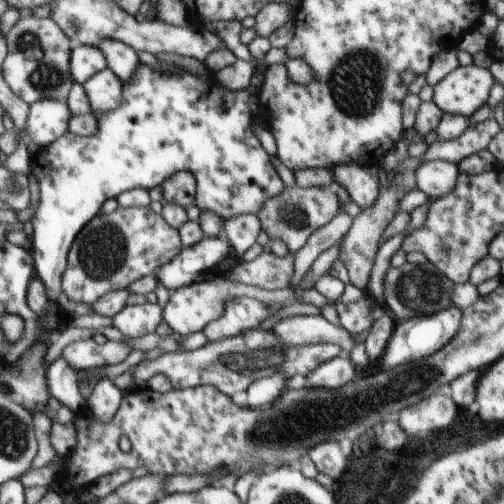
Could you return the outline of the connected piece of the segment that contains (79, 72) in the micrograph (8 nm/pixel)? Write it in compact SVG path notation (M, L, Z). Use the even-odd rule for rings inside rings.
M78 45L71 49L69 67L74 82L83 85L89 78L107 68L107 58L100 47Z

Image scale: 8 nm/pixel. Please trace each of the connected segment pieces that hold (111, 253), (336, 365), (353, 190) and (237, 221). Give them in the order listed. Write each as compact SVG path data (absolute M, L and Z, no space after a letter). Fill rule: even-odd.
M118 207L114 212L98 213L74 239L62 275L64 305L95 303L110 291L127 289L139 278L154 275L183 249L179 231L150 207Z
M341 353L337 357L316 367L299 383L306 387L339 389L356 376L356 367L348 354Z
M344 161L334 165L332 170L335 186L346 189L351 200L367 209L379 195L380 183L378 170L381 165L366 166L352 161Z
M248 213L226 219L222 224L222 233L231 248L241 256L254 245L260 236L261 222L257 215Z

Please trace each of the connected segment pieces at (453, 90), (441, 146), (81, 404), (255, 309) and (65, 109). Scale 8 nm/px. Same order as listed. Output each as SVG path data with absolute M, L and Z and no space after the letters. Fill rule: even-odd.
M477 65L458 67L433 86L433 101L444 113L469 119L487 104L495 80L492 73Z
M493 118L476 125L474 128L469 126L460 138L451 141L441 141L438 138L428 147L422 159L429 161L440 159L458 165L461 160L468 158L471 154L486 150L492 138L502 131L502 127Z
M62 355L47 368L48 392L75 414L87 406L87 400L79 391L79 372Z
M250 297L232 299L226 303L224 314L203 328L204 336L209 341L221 341L248 329L256 329L271 316L269 306Z
M45 98L32 103L27 127L22 131L24 140L47 146L68 132L68 121L73 116L67 100Z

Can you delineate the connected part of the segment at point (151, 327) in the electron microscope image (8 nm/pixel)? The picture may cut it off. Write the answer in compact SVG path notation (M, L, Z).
M158 303L126 305L112 317L113 326L127 337L143 337L154 333L163 319L163 308Z

